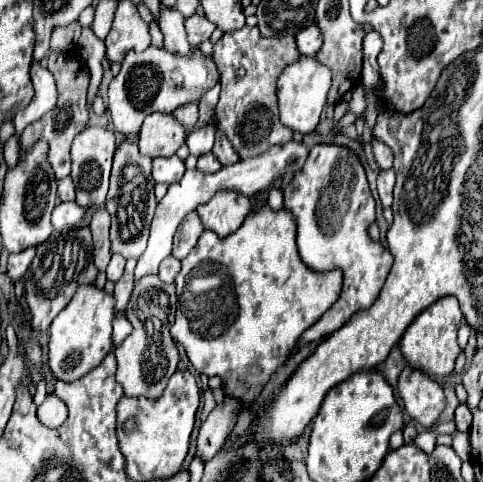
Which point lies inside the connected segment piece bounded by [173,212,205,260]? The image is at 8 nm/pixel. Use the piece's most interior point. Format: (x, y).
(189, 230)

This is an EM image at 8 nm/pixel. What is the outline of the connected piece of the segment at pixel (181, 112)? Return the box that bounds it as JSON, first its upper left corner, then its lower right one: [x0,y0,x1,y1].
[173,102,199,130]

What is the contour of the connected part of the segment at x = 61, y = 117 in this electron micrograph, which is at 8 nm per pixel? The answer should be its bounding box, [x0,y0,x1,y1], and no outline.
[19,52,89,180]

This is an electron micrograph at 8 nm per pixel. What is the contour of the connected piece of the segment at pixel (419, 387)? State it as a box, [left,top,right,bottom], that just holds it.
[399,366,447,428]

